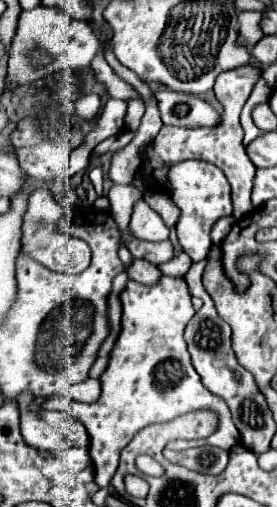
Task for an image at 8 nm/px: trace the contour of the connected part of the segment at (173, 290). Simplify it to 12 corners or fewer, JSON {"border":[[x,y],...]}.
{"border":[[128,281],[98,401],[50,397],[82,421],[98,487],[140,429],[214,409],[206,439],[240,443],[182,337],[186,281]]}

